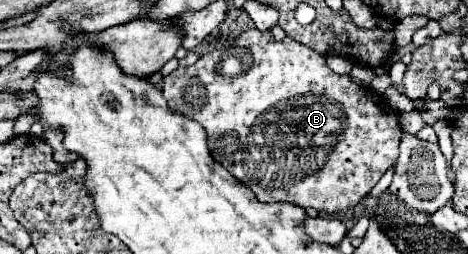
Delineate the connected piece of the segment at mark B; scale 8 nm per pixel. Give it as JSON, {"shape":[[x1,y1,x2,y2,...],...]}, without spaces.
{"shape":[[250,29,250,31,242,33,232,45,214,49,212,53,200,57,190,67,178,67,176,71,172,71,168,77,162,79,162,93,172,111,176,111,188,119,192,117,206,129,208,149,212,153,212,159,218,161,220,165,224,165,240,183,250,187,262,203,278,203,278,201,280,203,296,203,300,207,312,207,316,211,334,215,334,213,346,211,348,207,356,205,398,159,398,143,400,143,402,127,398,123,398,113,386,105,382,95,378,95,376,91,368,89,368,87,356,85,348,75,338,75,338,73,330,71,326,61,322,59,322,55,316,53,314,49,308,49,306,45,292,41,290,37,284,37,282,41,274,41,270,31]]}

